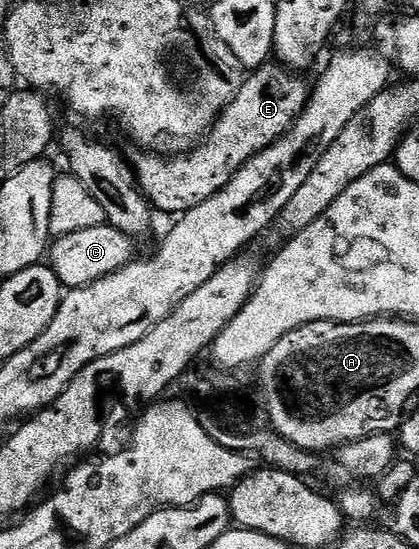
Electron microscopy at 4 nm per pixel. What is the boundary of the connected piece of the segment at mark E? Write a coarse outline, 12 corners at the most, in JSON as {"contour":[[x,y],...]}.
{"contour":[[280,63],[246,76],[190,153],[141,151],[135,180],[180,215],[290,129],[310,82]]}

